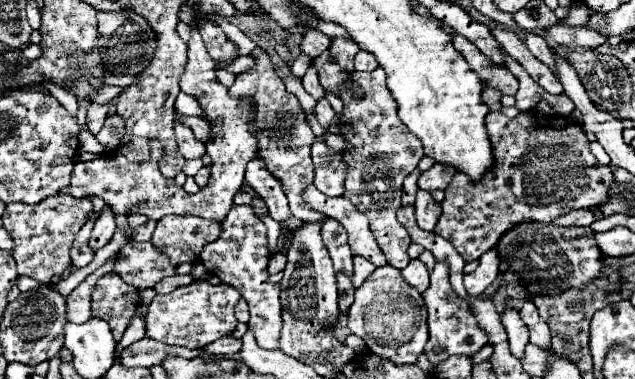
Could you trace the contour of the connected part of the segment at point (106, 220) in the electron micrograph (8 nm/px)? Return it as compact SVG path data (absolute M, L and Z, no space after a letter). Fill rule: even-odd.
M105 208L103 214L99 216L99 220L93 226L93 234L91 234L91 240L89 240L91 250L97 252L105 244L109 244L109 240L113 238L113 232L115 232L115 216L113 216L111 208Z

